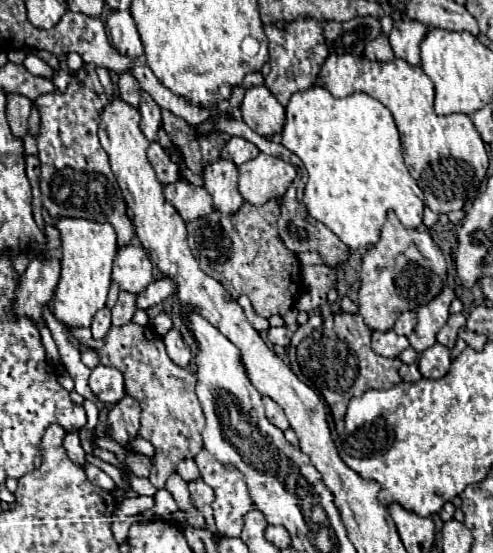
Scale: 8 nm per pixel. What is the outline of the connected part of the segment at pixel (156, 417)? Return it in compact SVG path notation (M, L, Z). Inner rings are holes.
M128 323L110 327L104 335L104 345L96 349L100 363L116 367L124 375L126 395L140 403L140 437L150 441L156 449L150 469L150 481L156 489L162 489L166 479L174 473L178 461L194 459L202 449L204 413L194 393L196 375L174 365L166 353L164 339L150 327Z

